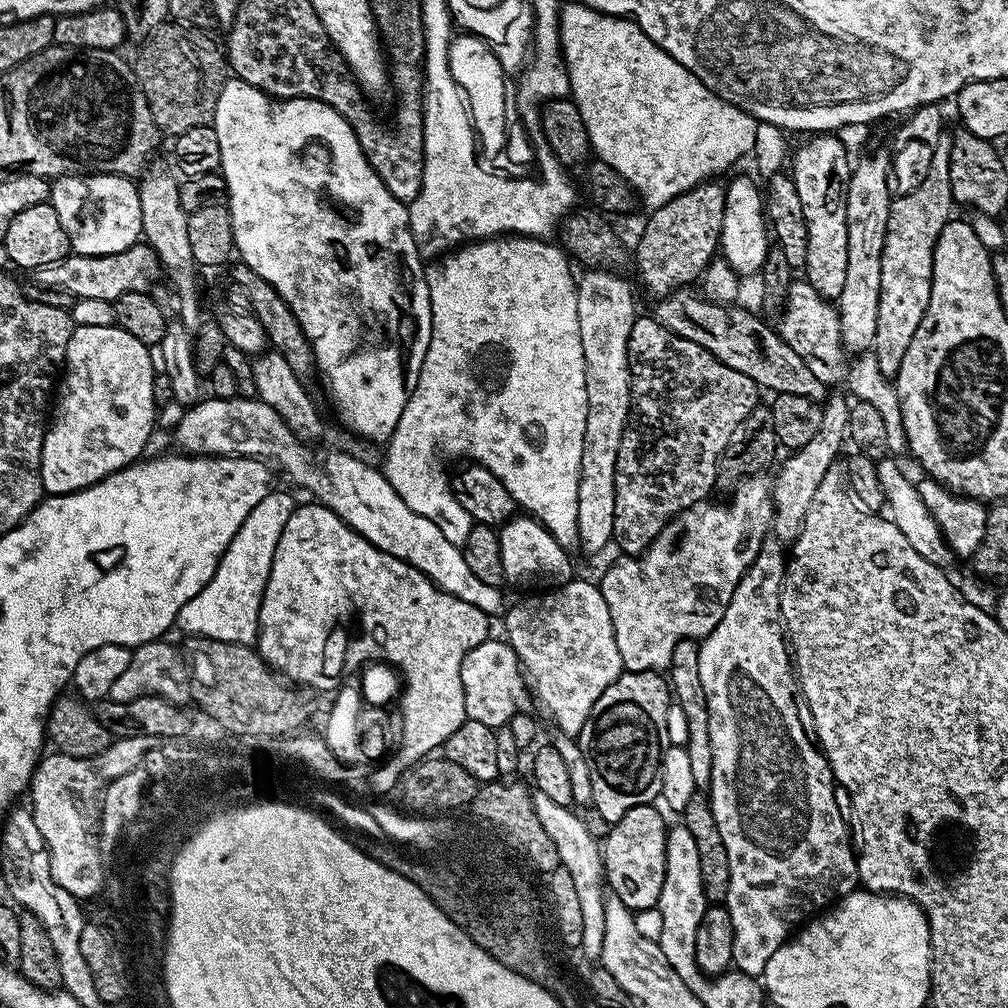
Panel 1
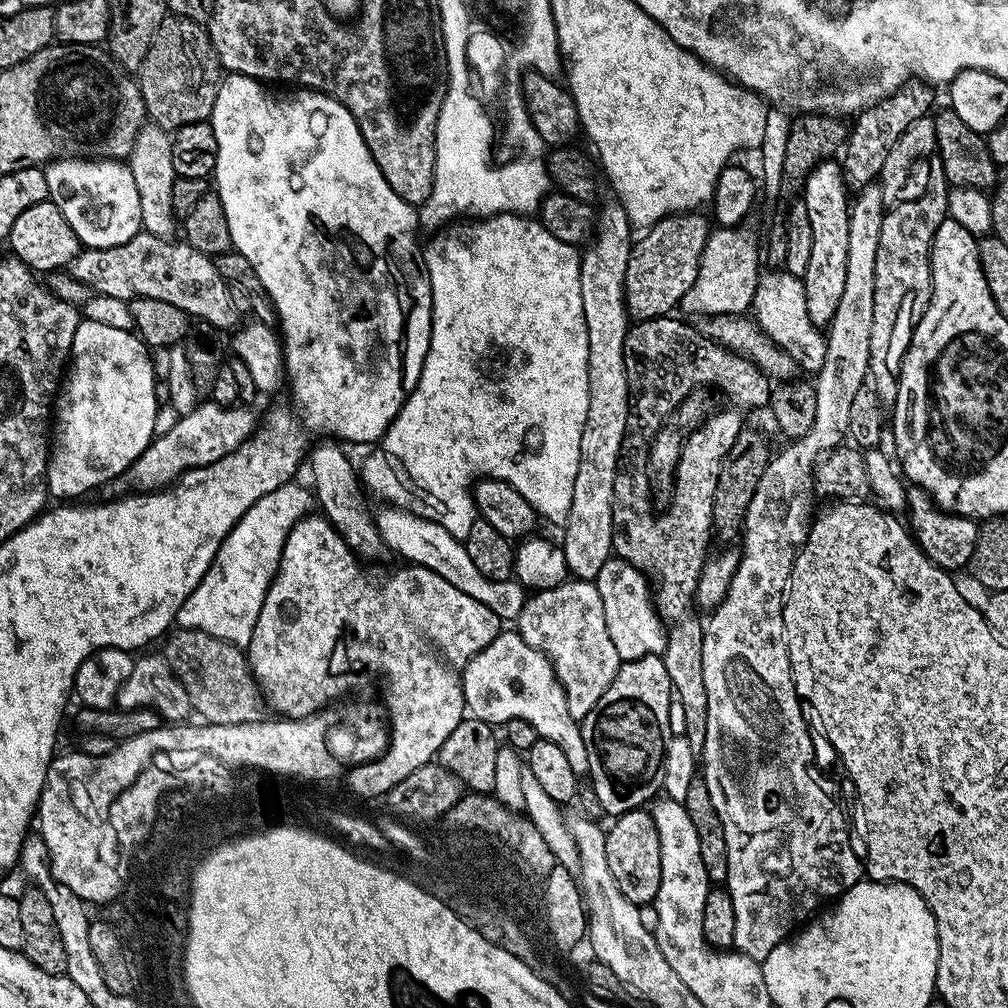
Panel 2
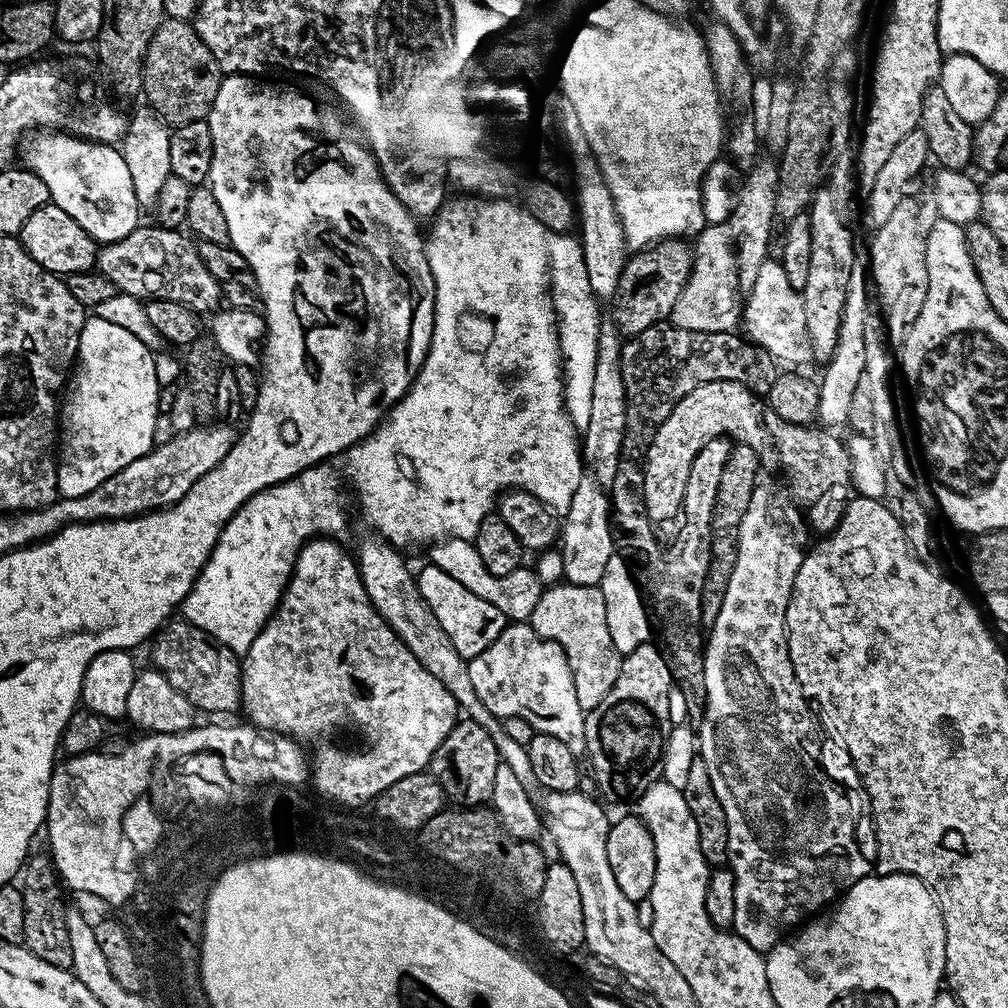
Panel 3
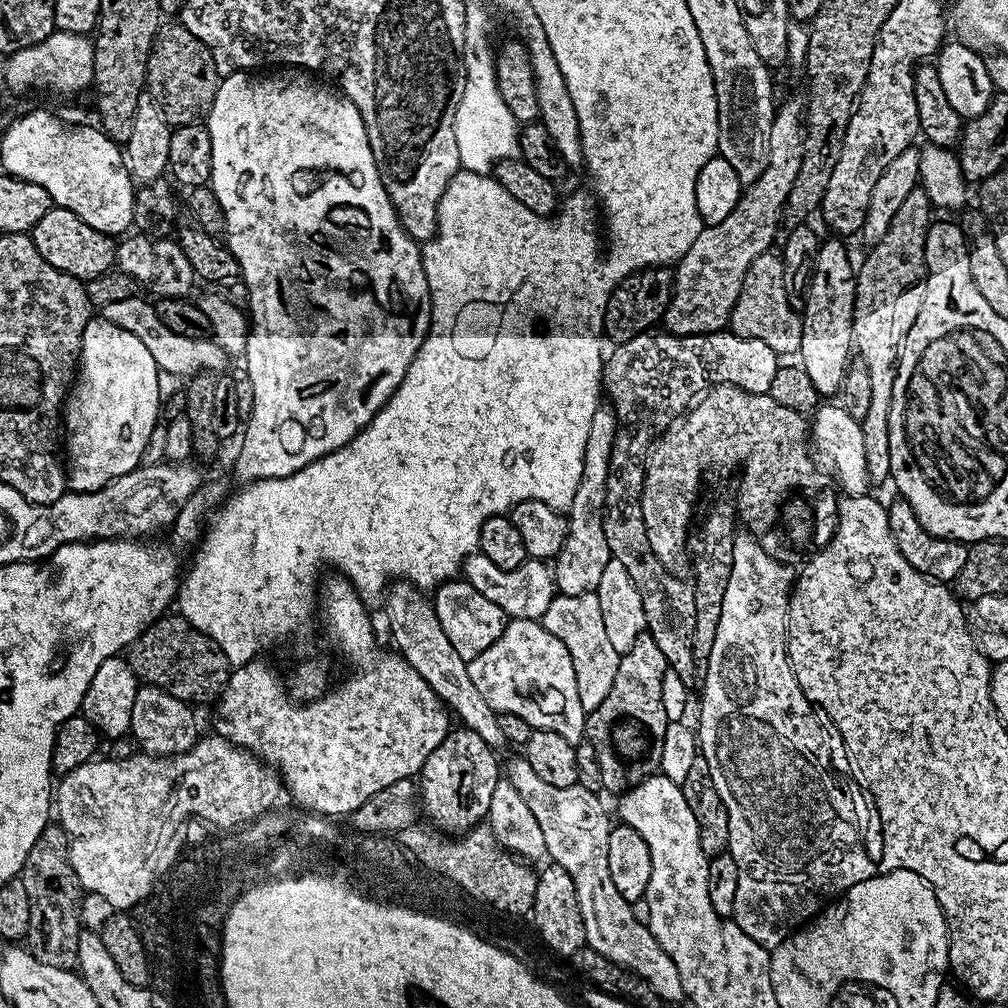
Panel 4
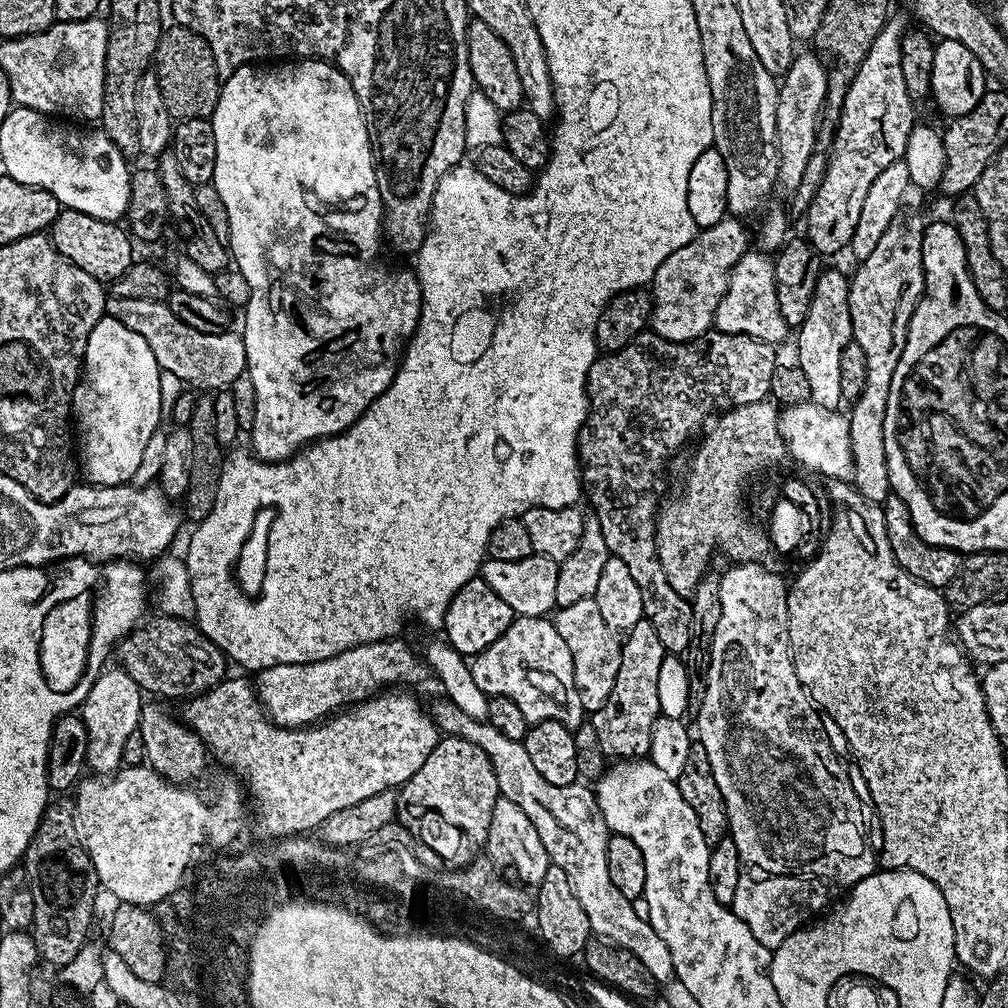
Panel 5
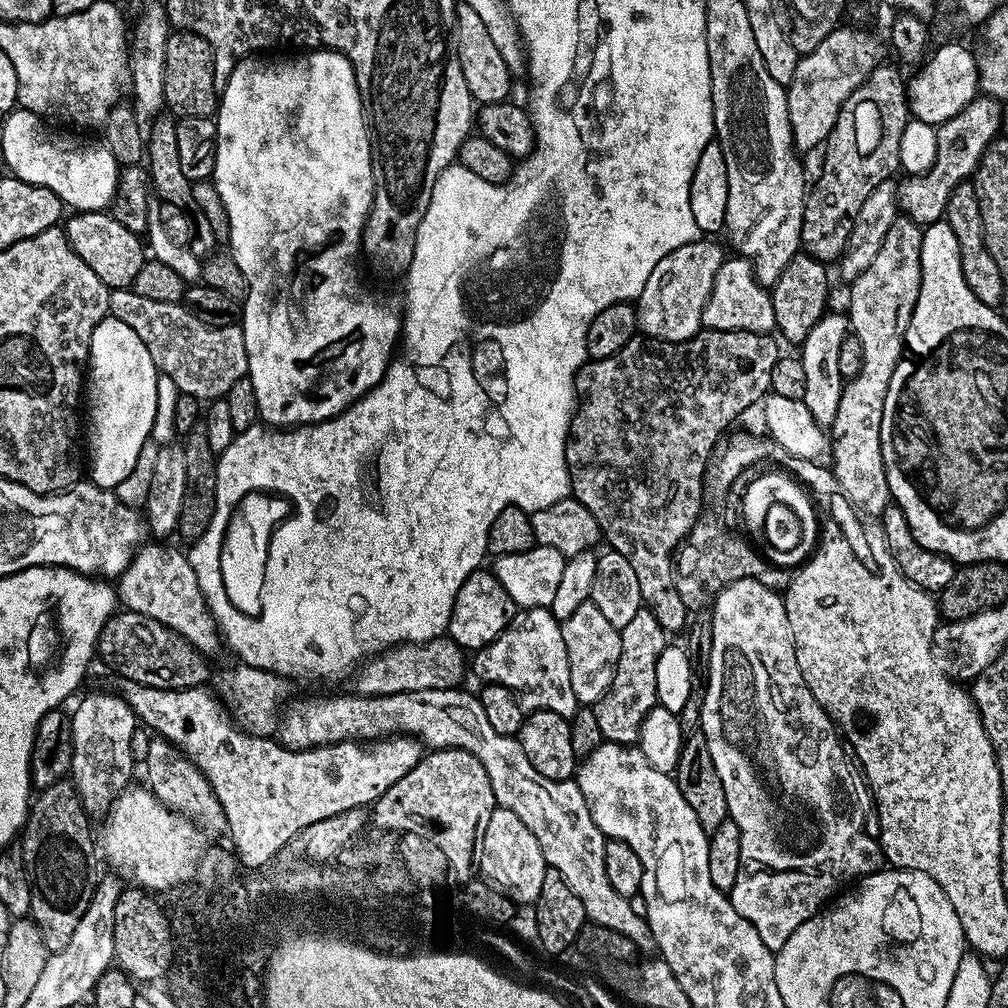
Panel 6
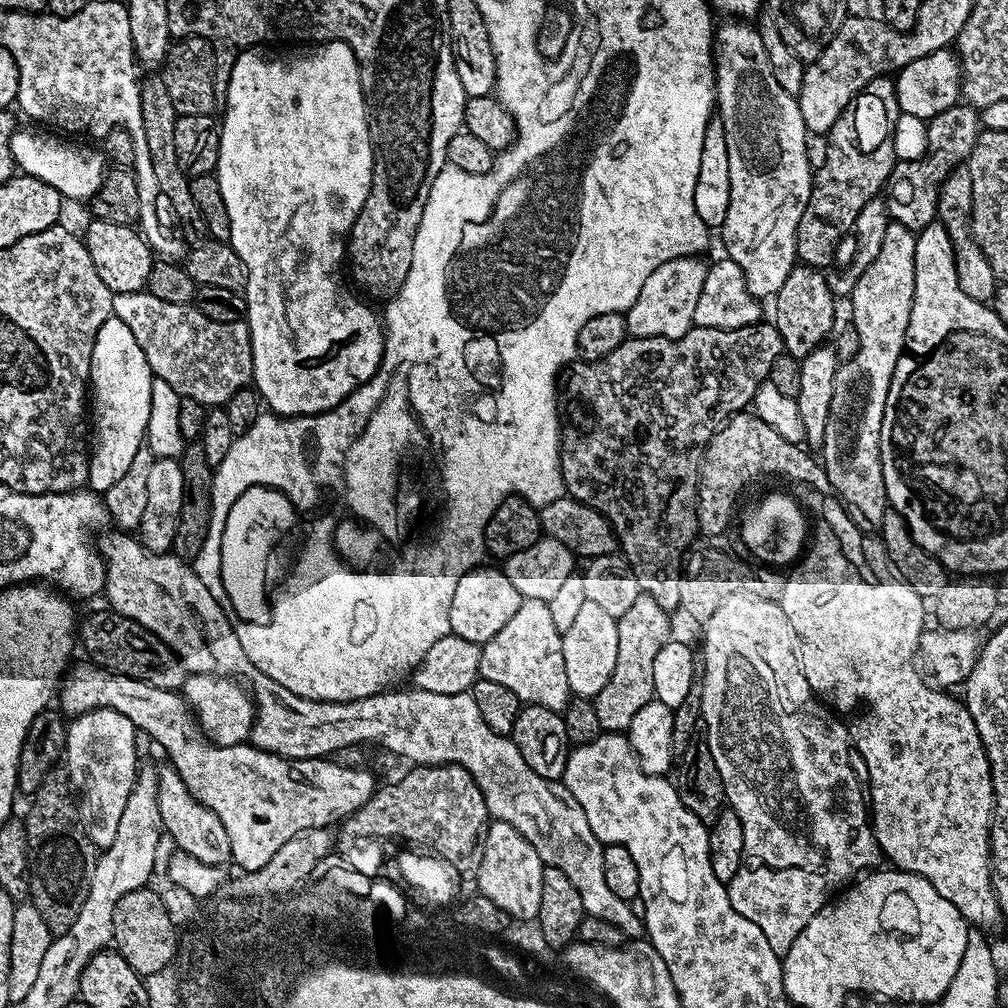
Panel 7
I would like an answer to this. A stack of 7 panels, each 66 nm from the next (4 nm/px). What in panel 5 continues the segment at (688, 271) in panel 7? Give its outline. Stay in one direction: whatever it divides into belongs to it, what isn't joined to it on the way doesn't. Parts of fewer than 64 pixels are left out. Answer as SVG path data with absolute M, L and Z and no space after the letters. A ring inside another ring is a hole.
M725 218L712 228L705 228L686 246L674 250L650 281L650 296L654 307L650 313L651 331L675 344L699 340L713 327L720 299L728 289L732 267L749 251L745 221Z

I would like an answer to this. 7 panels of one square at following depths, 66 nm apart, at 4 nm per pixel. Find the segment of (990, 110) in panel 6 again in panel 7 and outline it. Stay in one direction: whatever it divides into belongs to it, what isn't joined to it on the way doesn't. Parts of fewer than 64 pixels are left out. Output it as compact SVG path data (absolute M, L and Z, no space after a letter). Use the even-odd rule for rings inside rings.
M957 102L954 106L942 110L942 114L938 114L934 119L927 121L928 149L924 156L917 160L897 160L891 174L888 176L888 183L882 192L884 207L887 208L889 217L895 223L906 226L911 232L915 233L934 223L936 220L936 203L938 202L942 182L948 177L949 172L961 167L967 161L971 151L974 150L976 139L982 131L980 116L981 113L973 108L971 104Z

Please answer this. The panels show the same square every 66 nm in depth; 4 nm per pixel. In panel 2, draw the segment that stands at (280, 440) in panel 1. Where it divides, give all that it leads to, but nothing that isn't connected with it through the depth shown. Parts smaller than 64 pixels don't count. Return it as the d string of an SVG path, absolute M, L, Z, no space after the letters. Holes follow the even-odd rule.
M200 402L190 414L179 417L171 431L155 437L148 449L128 467L125 475L111 481L111 495L116 498L125 495L131 489L128 488L131 484L140 494L164 490L175 484L191 468L205 468L208 464L226 458L226 454L238 450L238 446L246 443L256 431L258 419L252 411L248 406L224 408L220 404ZM384 506L380 513L378 511L375 513L374 519L386 547L393 553L397 552L404 559L401 561L411 562L421 568L429 568L434 570L434 574L442 574L442 578L446 578L446 582L450 582L450 586L458 586L458 590L462 590L462 594L470 594L470 598L478 598L478 602L482 602L482 606L490 606L490 610L494 610L494 614L498 614L501 621L512 622L519 616L526 599L526 589L515 578L491 580L483 576L478 571L478 566L474 566L470 554L466 554L463 543L457 540L454 534L446 531L441 524L435 524L433 520L424 520L413 512L406 512L403 508L395 506Z

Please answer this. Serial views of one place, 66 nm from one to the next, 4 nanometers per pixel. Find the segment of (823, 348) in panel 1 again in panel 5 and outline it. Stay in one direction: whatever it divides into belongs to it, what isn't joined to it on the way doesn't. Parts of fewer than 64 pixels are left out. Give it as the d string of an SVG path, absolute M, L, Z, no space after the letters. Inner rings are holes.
M749 250L744 257L732 267L728 277L728 289L720 299L716 311L714 328L717 332L749 336L773 346L780 346L784 335L790 332L790 326L778 310L778 290L776 289L776 265L767 251Z

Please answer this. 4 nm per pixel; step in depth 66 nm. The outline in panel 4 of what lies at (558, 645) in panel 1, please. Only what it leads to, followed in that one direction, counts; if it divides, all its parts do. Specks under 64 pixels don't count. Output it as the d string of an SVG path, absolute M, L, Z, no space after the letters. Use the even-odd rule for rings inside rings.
M595 592L577 596L553 595L550 606L542 617L542 623L546 630L550 630L550 634L554 634L554 638L558 638L566 646L574 662L578 698L585 713L593 712L606 698L610 686L614 686L622 655L618 650L614 650L610 637L606 634L606 626L602 626L602 606Z

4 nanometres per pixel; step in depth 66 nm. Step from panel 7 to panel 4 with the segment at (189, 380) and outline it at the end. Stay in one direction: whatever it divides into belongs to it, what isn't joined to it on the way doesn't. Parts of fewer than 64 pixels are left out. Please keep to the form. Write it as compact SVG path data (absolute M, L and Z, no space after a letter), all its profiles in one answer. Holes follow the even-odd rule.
M134 295L122 298L122 302L107 302L103 305L102 318L106 322L114 322L114 326L122 326L122 330L130 330L130 334L134 334L134 338L150 350L150 358L154 358L160 371L192 378L197 374L220 374L229 367L230 355L219 342L213 338L190 338L186 334L176 334L170 326L166 326L166 322L162 322L162 318L158 318L155 303L147 304L140 299L139 295Z

